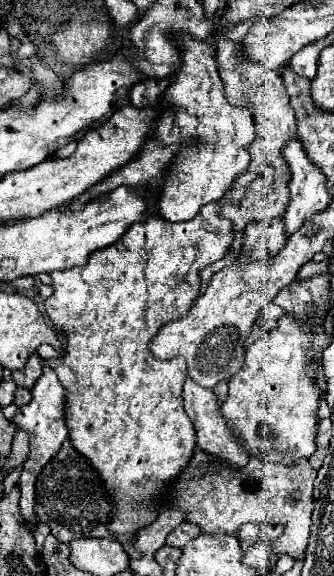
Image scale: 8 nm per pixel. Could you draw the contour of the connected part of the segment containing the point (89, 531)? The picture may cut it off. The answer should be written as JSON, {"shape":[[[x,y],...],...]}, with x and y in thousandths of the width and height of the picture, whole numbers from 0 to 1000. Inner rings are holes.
{"shape":[[[198,764],[180,785],[126,813],[108,833],[108,896],[150,913],[150,924],[186,938],[234,934],[341,934],[323,910],[341,896],[341,868],[275,806]]]}

